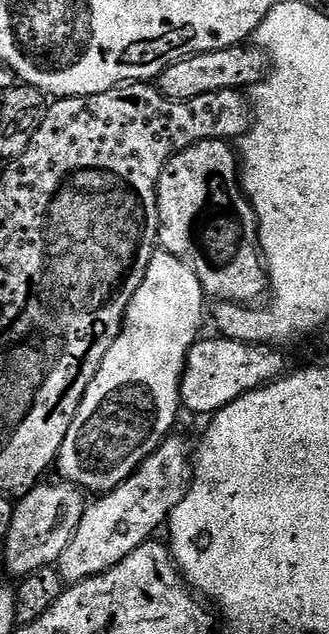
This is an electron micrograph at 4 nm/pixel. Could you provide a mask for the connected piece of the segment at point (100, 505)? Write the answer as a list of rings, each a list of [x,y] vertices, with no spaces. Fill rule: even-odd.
[[[169,436],[165,439],[155,449],[155,453],[150,454],[135,469],[133,476],[129,476],[129,480],[125,480],[117,488],[110,490],[108,494],[96,497],[95,503],[92,506],[90,503],[84,509],[81,524],[77,524],[77,532],[73,536],[73,540],[65,548],[65,552],[59,557],[57,563],[59,575],[63,577],[64,583],[84,582],[87,578],[92,578],[109,568],[113,568],[121,560],[125,560],[125,556],[129,556],[129,552],[133,552],[133,548],[137,548],[141,543],[148,541],[154,535],[151,533],[162,522],[164,525],[170,519],[171,513],[175,511],[177,504],[181,504],[181,500],[191,487],[193,477],[193,450],[187,447],[185,439],[175,437]]]

